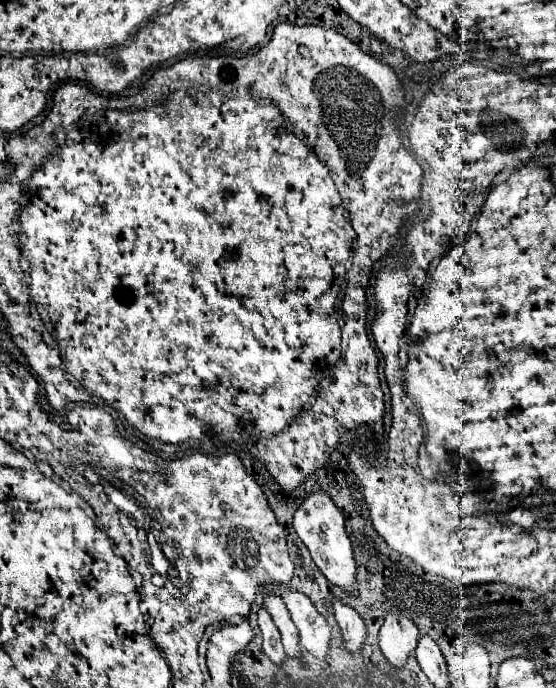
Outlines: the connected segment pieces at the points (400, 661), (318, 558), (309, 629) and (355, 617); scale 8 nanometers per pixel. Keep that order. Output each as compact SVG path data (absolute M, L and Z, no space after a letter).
M387 614L379 632L379 648L393 668L403 668L409 654L417 648L419 630L403 614Z
M323 492L311 494L297 508L295 518L293 518L293 528L295 528L297 536L303 540L303 544L309 548L311 558L317 564L317 568L323 572L323 576L331 584L339 586L341 590L355 592L357 580L355 580L355 558L353 558L353 550L351 550L351 540L345 532L345 518L337 510L333 500Z
M283 590L283 602L299 628L301 646L315 658L323 660L331 648L331 626L327 620L317 612L313 602L297 590Z
M335 600L333 602L333 610L335 610L335 618L339 622L339 628L343 632L343 642L347 646L349 652L361 652L363 642L365 642L365 624L361 620L361 616L347 604Z

